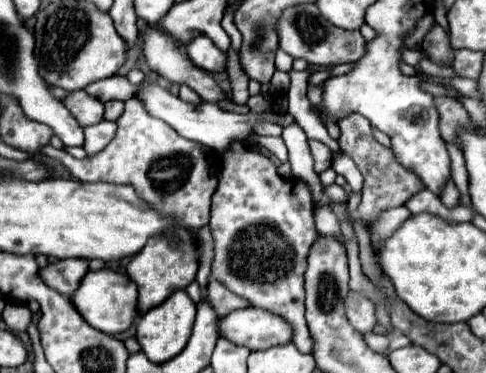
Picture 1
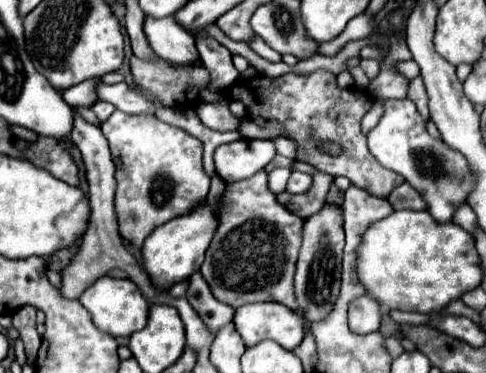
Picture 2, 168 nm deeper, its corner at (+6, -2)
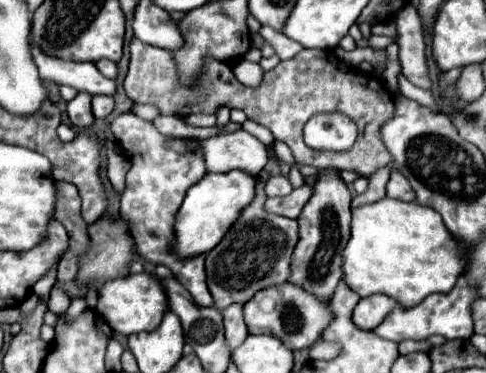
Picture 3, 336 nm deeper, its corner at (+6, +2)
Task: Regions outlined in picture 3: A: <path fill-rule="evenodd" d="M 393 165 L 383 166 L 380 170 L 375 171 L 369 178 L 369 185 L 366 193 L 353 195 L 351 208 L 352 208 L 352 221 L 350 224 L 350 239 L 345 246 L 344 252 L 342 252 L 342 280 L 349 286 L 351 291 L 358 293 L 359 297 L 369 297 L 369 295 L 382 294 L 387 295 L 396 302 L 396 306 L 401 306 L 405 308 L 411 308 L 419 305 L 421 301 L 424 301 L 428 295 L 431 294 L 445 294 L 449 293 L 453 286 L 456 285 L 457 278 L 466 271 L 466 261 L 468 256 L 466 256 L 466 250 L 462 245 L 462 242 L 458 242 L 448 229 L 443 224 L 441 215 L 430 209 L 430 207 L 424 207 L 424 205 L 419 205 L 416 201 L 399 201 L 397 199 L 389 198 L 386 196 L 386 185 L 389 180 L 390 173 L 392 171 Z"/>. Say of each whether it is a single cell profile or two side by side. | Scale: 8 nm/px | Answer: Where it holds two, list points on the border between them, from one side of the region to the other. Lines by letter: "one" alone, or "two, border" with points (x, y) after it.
A: two, border (385, 197), (379, 198), (374, 202), (362, 203), (352, 209)

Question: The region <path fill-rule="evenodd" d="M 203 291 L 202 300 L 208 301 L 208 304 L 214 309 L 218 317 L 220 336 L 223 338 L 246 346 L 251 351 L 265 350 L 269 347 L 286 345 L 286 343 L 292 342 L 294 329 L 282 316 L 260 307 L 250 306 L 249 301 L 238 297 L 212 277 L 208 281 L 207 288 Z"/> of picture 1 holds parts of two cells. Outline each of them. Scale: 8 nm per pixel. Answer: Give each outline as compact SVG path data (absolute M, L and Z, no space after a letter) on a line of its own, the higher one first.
M212 277L208 281L207 288L203 291L202 300L208 301L208 304L214 309L218 320L222 320L229 313L236 311L236 309L243 309L250 306L249 301L238 297L238 295L226 289L224 285L220 285L219 281L216 281Z
M260 307L236 309L218 322L220 336L251 351L286 345L293 340L294 329L290 323Z

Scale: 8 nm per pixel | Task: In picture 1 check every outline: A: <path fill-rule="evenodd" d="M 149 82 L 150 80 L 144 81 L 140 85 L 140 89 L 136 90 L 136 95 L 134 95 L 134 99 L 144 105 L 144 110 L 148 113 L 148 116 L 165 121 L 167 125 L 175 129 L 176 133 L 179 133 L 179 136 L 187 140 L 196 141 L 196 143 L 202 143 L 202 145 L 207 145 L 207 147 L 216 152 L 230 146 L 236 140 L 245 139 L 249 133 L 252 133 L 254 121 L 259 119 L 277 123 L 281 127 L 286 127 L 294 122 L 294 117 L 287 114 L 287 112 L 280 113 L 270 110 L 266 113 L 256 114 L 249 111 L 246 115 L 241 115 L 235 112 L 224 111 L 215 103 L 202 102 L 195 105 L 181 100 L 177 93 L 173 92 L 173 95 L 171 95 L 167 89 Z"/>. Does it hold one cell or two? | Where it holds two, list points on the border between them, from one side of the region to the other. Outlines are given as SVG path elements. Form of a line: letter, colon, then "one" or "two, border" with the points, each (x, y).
A: one

